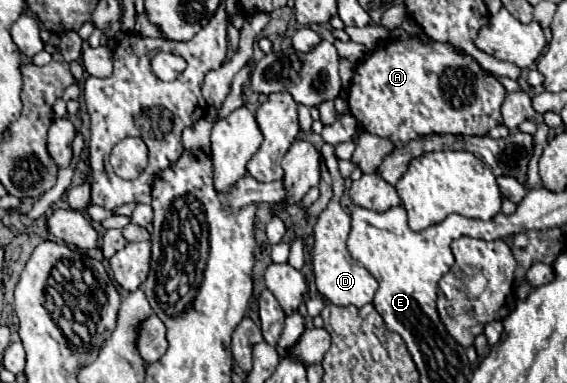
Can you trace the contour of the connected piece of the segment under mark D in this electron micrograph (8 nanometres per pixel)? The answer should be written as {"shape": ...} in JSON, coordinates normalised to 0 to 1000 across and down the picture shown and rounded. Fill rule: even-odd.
{"shape":[[[570,373],[566,399],[573,410],[573,431],[587,462],[587,520],[580,525],[577,546],[563,561],[563,577],[556,587],[556,645],[552,645],[552,713],[556,713],[556,739],[563,765],[591,791],[591,796],[626,796],[626,802],[640,802],[647,791],[658,791],[658,770],[665,760],[665,734],[661,723],[637,697],[630,681],[623,681],[616,650],[612,650],[612,619],[616,619],[616,598],[619,598],[619,567],[601,546],[598,535],[598,514],[605,499],[605,462],[598,457],[594,441],[594,410],[591,410],[591,384],[580,373]]]}

